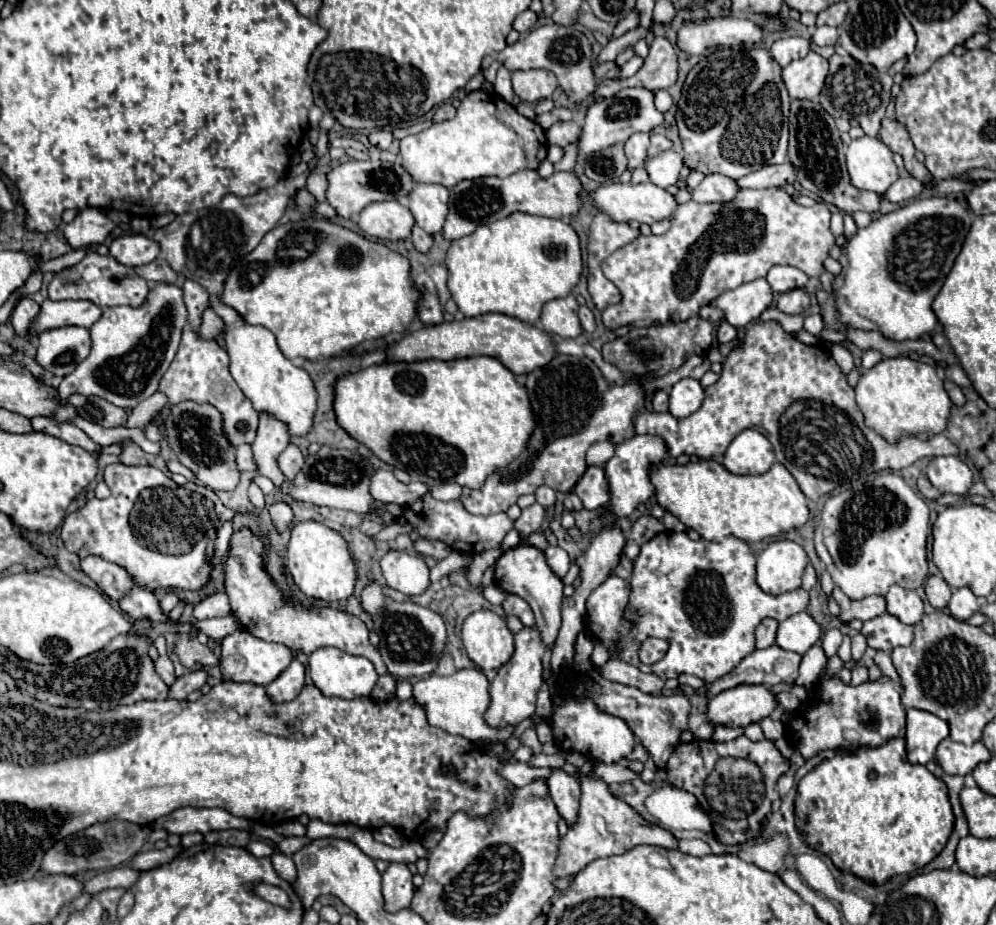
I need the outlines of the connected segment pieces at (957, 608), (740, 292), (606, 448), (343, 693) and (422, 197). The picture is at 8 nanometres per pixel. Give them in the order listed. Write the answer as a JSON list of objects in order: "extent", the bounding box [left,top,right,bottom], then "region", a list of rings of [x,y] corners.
[{"extent":[948,588,980,620],"region":[[[958,588],[958,590],[954,590],[954,594],[948,602],[948,610],[954,618],[968,620],[972,614],[976,614],[980,610],[980,604],[978,604],[978,598],[974,596],[972,590]]]},{"extent":[712,278,772,328],"region":[[[756,278],[720,294],[712,304],[724,310],[726,320],[732,326],[744,328],[760,318],[760,314],[772,304],[772,298],[772,288],[766,282],[766,278]]]},{"extent":[586,442,615,466],"region":[[[598,442],[596,446],[589,448],[586,454],[586,462],[588,466],[604,465],[612,456],[614,456],[615,448],[610,442]]]},{"extent":[308,648,378,698],"region":[[[318,648],[308,656],[308,670],[314,686],[324,694],[324,696],[338,696],[338,698],[360,698],[360,696],[370,696],[378,674],[374,664],[364,658],[364,656],[354,656],[348,652],[342,652],[338,648]]]},{"extent":[410,184,450,234],"region":[[[416,184],[414,194],[410,194],[410,212],[416,218],[416,224],[428,234],[438,234],[444,228],[448,216],[450,192],[438,184]]]}]

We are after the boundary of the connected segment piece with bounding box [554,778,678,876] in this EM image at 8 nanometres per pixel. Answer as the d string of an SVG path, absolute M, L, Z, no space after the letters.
M584 778L580 782L582 798L580 798L580 814L578 822L568 828L568 834L560 840L560 852L554 866L556 876L570 876L584 870L590 862L598 858L608 858L616 854L626 854L638 844L654 844L662 848L678 848L678 840L660 826L646 826L646 820L636 814L626 802L612 796L608 786L600 780Z

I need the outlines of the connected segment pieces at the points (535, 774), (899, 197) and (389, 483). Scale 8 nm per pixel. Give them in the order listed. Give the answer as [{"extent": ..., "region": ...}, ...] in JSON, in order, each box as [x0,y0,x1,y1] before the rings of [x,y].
[{"extent":[498,762,552,788],"region":[[[508,762],[502,770],[498,770],[498,774],[502,774],[512,786],[516,788],[522,788],[530,782],[536,782],[536,780],[542,780],[542,782],[548,782],[552,770],[550,768],[536,768],[536,766],[530,766],[530,764],[522,764],[522,762]]]},{"extent":[886,176,924,204],"region":[[[906,176],[906,178],[898,178],[898,182],[894,182],[894,186],[890,186],[890,190],[886,192],[886,198],[890,198],[890,202],[904,204],[908,200],[918,198],[922,190],[924,190],[924,184],[920,180]]]},{"extent":[370,470,428,506],"region":[[[376,470],[374,478],[370,482],[370,492],[380,502],[396,502],[400,506],[406,506],[410,502],[416,502],[428,492],[428,486],[422,482],[410,482],[404,484],[394,478],[390,470]]]}]

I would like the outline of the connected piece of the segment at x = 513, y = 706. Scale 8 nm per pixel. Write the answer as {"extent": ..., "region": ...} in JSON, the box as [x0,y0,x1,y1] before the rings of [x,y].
{"extent":[486,626,546,726],"region":[[[524,626],[516,636],[516,650],[512,658],[498,670],[496,678],[490,684],[490,708],[486,712],[486,722],[490,726],[506,726],[520,724],[524,718],[532,716],[536,710],[536,694],[542,686],[542,656],[546,652],[546,644],[542,642],[540,630],[536,626]]]}

